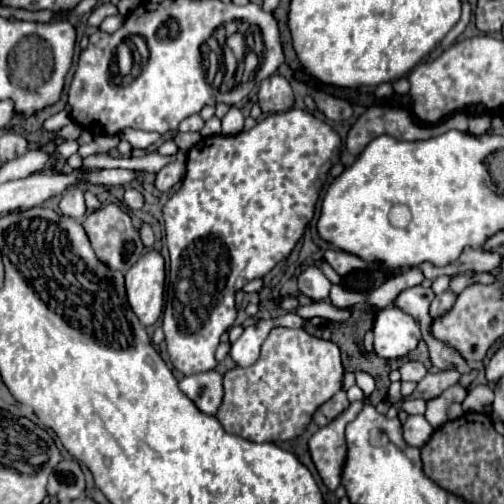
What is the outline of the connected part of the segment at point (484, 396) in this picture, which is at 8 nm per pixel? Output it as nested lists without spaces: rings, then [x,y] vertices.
[[[475,386],[467,398],[463,400],[463,410],[465,412],[483,412],[485,406],[493,402],[493,390],[489,386]]]

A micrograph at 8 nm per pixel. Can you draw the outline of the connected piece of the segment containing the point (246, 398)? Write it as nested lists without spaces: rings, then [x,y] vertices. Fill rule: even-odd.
[[[273,328],[253,366],[225,374],[223,406],[215,418],[235,436],[251,442],[287,442],[299,438],[319,406],[343,386],[343,364],[337,344],[315,338],[303,328]]]

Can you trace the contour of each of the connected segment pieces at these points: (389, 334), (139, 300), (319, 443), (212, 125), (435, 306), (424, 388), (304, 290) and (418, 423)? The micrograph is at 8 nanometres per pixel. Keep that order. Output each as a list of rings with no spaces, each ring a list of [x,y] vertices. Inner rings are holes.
[[[387,306],[377,314],[373,334],[375,354],[383,358],[405,356],[421,340],[419,322],[397,306]]]
[[[155,250],[147,252],[127,274],[125,274],[127,300],[143,326],[151,326],[163,312],[165,292],[165,262]]]
[[[353,402],[341,416],[337,416],[325,428],[319,428],[309,440],[311,458],[323,484],[329,490],[335,490],[341,484],[341,472],[347,460],[347,442],[345,442],[345,426],[359,414],[363,402]]]
[[[213,116],[211,120],[205,122],[205,128],[201,130],[201,136],[219,136],[221,134],[221,120]]]
[[[447,290],[447,292],[443,292],[443,294],[437,294],[437,296],[433,298],[433,302],[431,302],[429,314],[431,314],[433,318],[445,314],[445,312],[455,304],[455,298],[457,298],[457,296],[455,296],[451,290]]]
[[[451,368],[451,370],[443,370],[443,372],[437,372],[437,374],[431,374],[431,372],[429,372],[429,374],[417,384],[415,392],[413,392],[411,396],[403,398],[403,400],[415,400],[415,398],[429,400],[429,398],[441,394],[443,390],[447,390],[449,386],[457,384],[459,376],[461,376],[461,374],[459,374],[455,368]]]
[[[311,266],[307,268],[299,278],[297,278],[297,284],[299,284],[299,292],[313,298],[313,300],[325,300],[329,298],[329,290],[331,290],[331,282],[327,280],[327,276]]]
[[[409,416],[407,422],[403,424],[403,438],[409,446],[415,446],[415,448],[423,448],[431,434],[433,434],[433,426],[425,420],[425,416]]]

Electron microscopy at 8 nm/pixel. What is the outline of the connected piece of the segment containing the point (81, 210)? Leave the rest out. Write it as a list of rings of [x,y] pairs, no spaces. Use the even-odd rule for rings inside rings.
[[[71,188],[63,194],[59,202],[59,212],[69,218],[83,218],[85,216],[85,202],[83,202],[83,190],[81,188]]]

